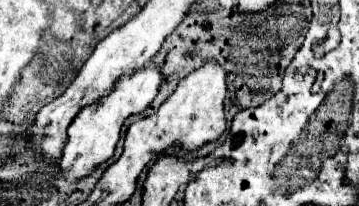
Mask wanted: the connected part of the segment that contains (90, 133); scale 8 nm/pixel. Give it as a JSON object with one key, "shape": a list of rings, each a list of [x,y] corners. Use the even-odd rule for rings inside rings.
{"shape":[[[146,64],[136,74],[132,74],[132,78],[124,78],[124,82],[118,82],[116,90],[112,90],[112,94],[108,94],[104,102],[98,102],[96,106],[88,106],[88,110],[82,110],[74,118],[74,122],[68,128],[68,142],[64,144],[60,158],[60,174],[68,182],[76,182],[90,176],[100,164],[112,158],[124,120],[148,108],[148,104],[154,100],[158,92],[160,80],[162,80],[160,68],[154,64]]]}

